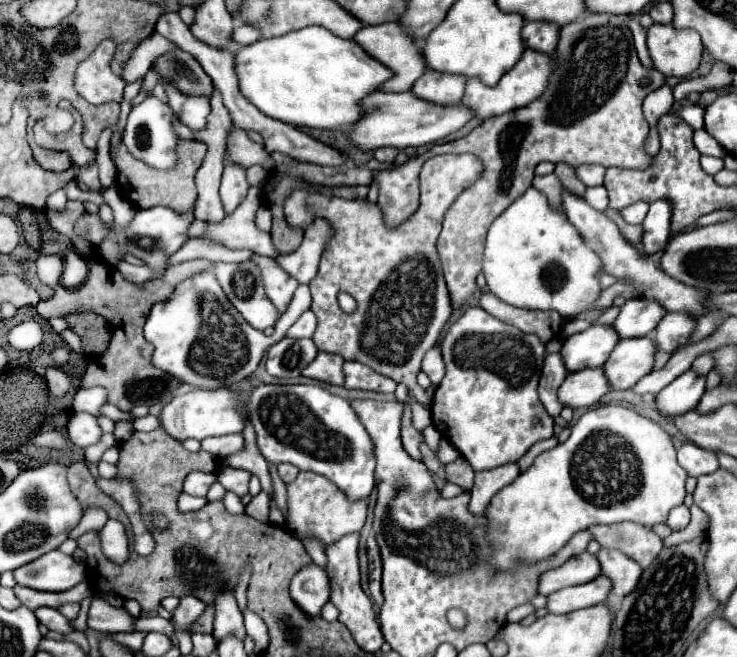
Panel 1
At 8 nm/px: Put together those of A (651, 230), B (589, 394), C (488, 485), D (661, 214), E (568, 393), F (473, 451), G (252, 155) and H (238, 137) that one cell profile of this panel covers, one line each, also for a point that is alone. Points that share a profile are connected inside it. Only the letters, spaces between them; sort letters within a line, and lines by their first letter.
A D
B E
C
F
G H

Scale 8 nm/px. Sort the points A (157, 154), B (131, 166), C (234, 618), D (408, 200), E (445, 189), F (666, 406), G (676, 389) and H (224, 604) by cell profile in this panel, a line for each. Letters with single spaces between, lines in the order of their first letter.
A
B
C H
D
E
F G

